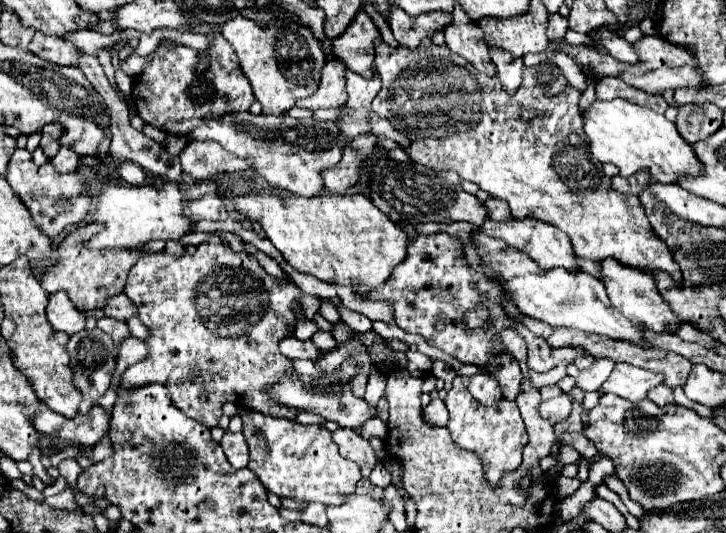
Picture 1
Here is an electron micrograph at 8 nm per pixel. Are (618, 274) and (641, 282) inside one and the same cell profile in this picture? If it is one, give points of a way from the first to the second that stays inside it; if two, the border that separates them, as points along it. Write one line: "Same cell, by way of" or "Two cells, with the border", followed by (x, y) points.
Same cell, by way of (630, 282)

